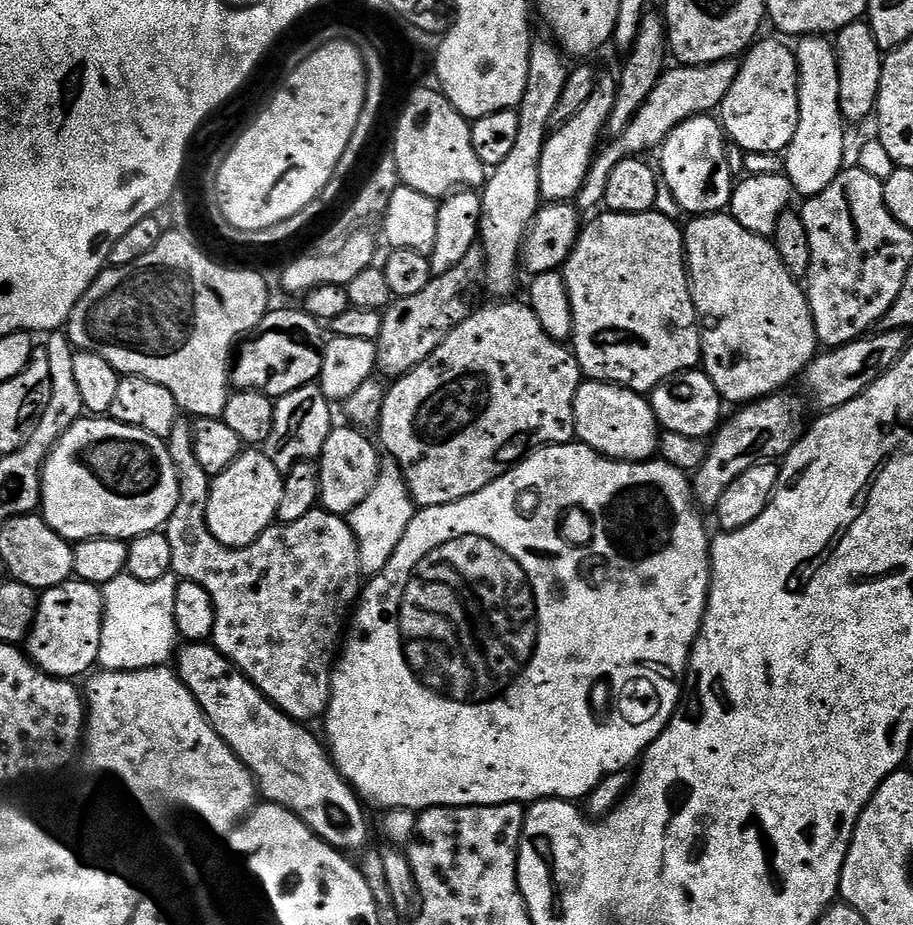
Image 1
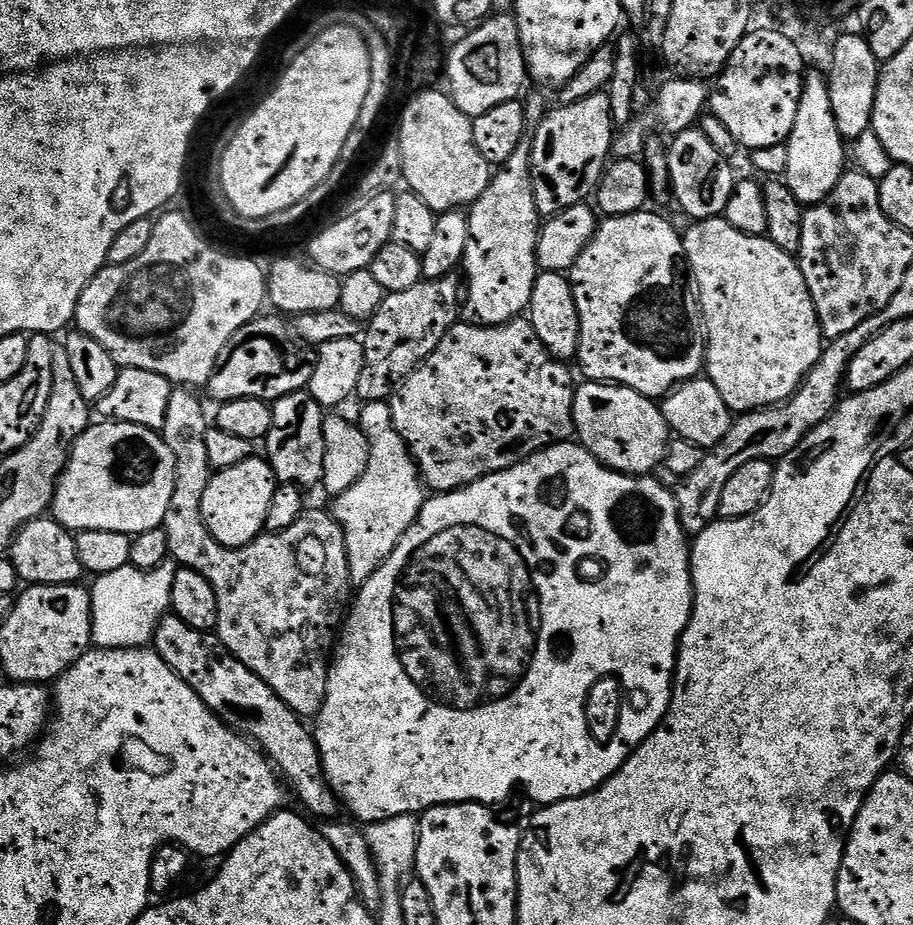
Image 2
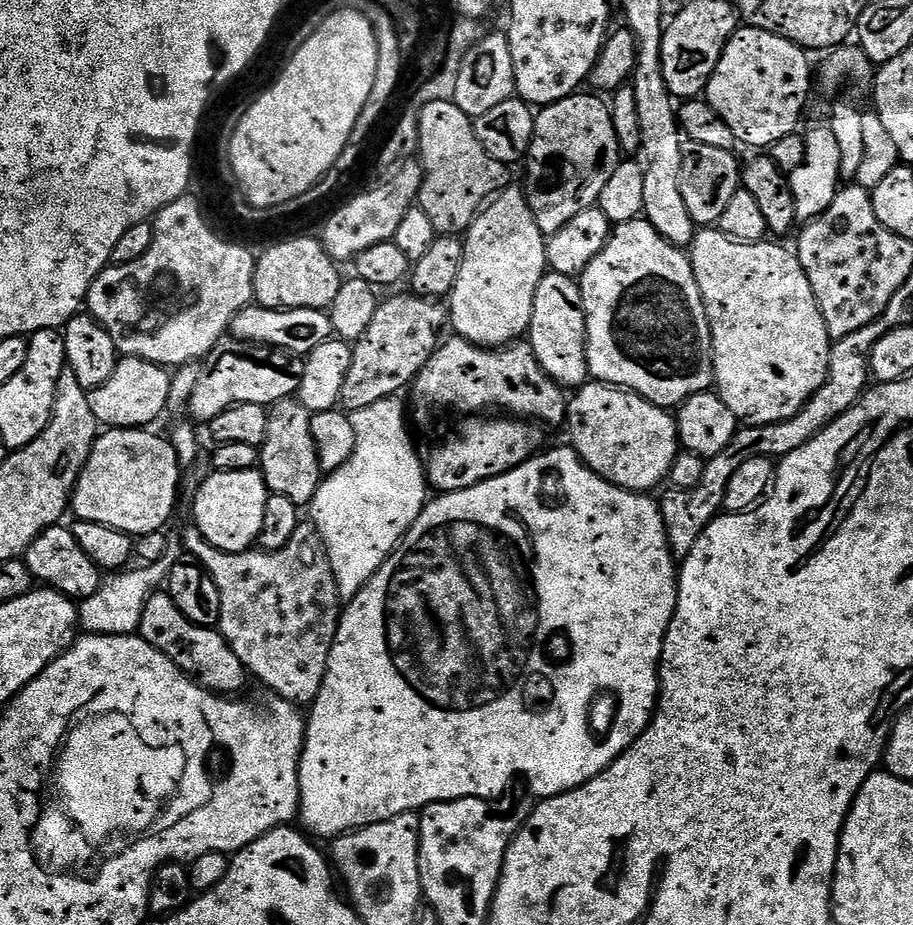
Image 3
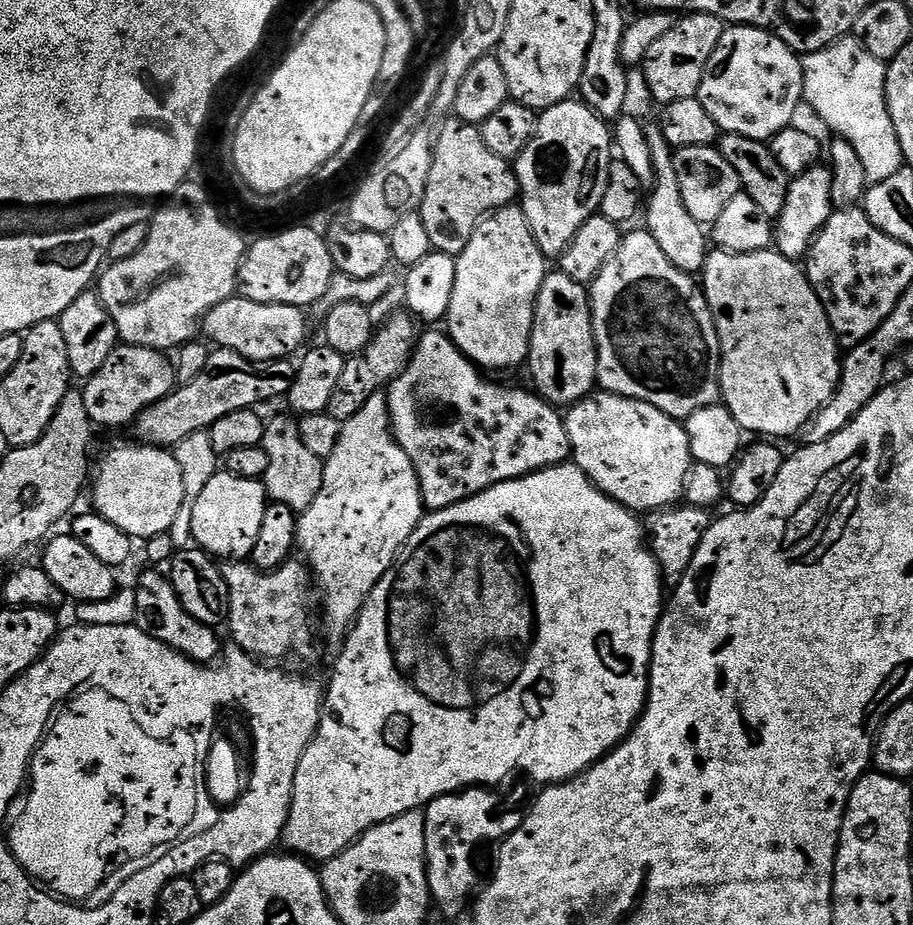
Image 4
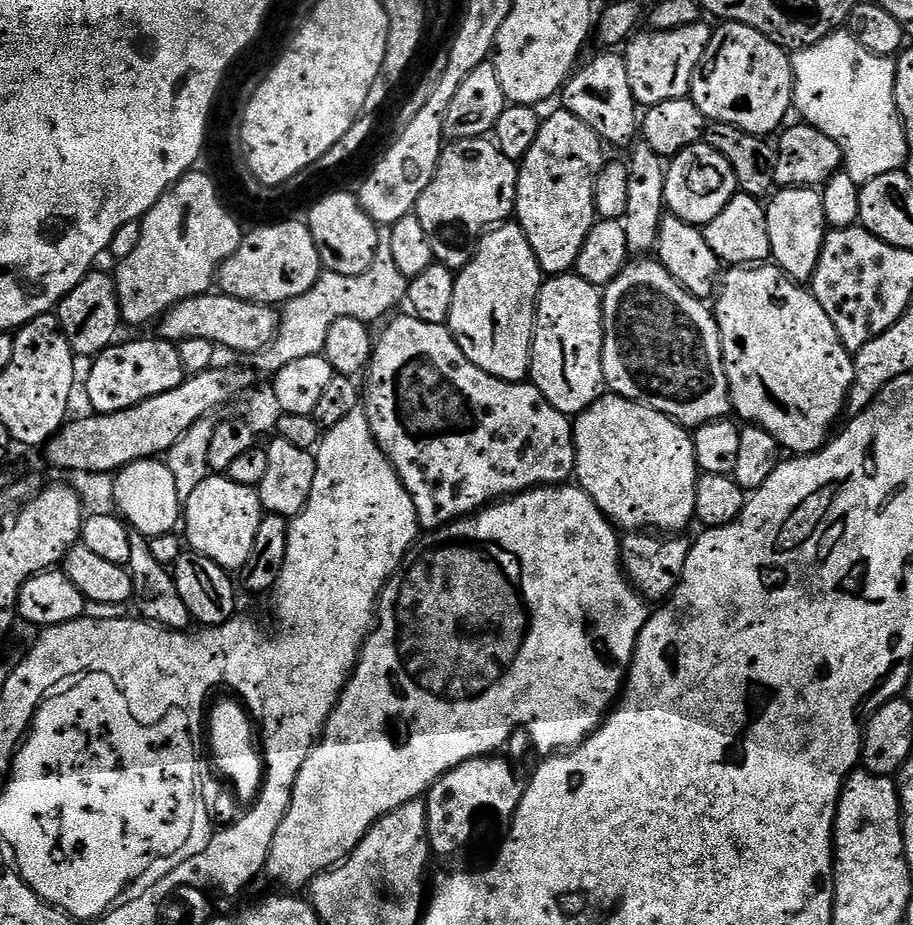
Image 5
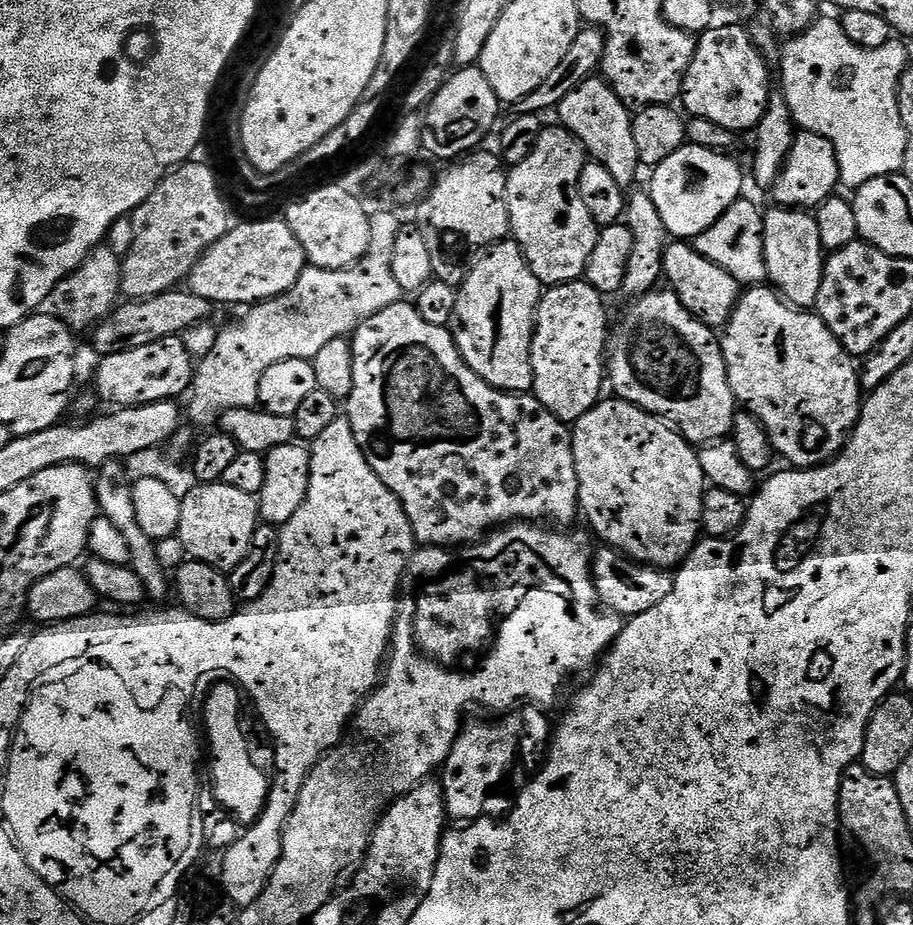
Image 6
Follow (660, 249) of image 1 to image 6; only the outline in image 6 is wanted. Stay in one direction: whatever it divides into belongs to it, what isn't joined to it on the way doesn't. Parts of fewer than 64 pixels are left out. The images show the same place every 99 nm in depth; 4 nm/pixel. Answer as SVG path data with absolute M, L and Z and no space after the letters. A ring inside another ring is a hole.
M653 290L639 297L636 312L641 316L636 333L625 344L620 344L610 352L606 372L610 377L610 388L617 397L639 408L645 408L653 416L659 416L681 432L693 446L715 444L733 435L738 415L736 395L728 381L728 367L724 361L724 349L717 333L700 319L671 290Z

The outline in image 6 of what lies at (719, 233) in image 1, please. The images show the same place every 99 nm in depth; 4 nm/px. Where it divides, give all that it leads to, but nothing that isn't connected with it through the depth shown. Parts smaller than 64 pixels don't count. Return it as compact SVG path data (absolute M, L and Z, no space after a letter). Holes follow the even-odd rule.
M749 287L741 295L736 313L723 333L722 347L737 405L743 406L764 425L772 437L772 447L792 463L789 465L793 469L818 468L836 459L848 447L862 407L858 364L815 311L792 307L771 287Z

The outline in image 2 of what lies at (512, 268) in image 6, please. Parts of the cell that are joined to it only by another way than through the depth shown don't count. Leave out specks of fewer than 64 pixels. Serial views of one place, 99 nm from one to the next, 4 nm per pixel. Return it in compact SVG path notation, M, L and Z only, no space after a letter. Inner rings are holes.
M525 138L508 161L499 165L486 194L467 213L470 242L466 242L462 265L466 277L463 323L493 328L523 317L529 311L538 275L536 243L542 227L542 217L534 202L531 139Z

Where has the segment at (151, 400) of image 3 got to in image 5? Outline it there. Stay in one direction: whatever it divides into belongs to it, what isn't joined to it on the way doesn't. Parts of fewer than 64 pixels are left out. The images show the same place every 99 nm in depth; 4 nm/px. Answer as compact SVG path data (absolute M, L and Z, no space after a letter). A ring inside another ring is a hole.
M155 339L132 340L129 344L117 342L91 361L92 369L84 388L88 391L88 404L92 407L89 409L93 413L110 414L138 406L138 402L146 402L146 398L174 390L174 386L186 379L179 347L171 340Z

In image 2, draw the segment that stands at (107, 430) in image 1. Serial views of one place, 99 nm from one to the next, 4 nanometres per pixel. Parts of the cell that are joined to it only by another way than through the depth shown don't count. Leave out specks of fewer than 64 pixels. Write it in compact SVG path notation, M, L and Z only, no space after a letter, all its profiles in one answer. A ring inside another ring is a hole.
M117 420L96 422L77 438L76 445L72 447L68 464L60 476L60 485L56 487L56 497L52 500L50 512L63 528L73 534L86 530L114 530L129 534L154 530L163 525L166 510L170 510L175 481L174 454L170 454L163 435L157 429Z

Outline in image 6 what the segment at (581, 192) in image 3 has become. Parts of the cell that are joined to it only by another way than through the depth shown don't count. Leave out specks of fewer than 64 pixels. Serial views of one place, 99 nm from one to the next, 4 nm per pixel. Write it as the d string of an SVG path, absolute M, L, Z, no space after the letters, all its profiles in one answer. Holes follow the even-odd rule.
M563 126L555 127L545 127L538 142L534 142L534 150L530 150L530 154L522 158L522 162L511 165L508 172L510 236L519 246L532 273L544 286L571 284L573 280L581 279L587 273L590 254L594 254L598 235L598 225L594 222L590 210L586 210L586 202L582 202L580 193L586 153L577 136Z

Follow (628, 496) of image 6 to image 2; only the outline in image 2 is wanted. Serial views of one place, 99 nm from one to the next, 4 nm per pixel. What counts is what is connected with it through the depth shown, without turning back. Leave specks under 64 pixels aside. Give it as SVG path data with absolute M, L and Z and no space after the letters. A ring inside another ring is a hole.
M584 382L576 389L572 413L579 443L607 468L627 476L646 476L663 465L670 443L670 429L661 405L655 399L623 388L621 384Z

